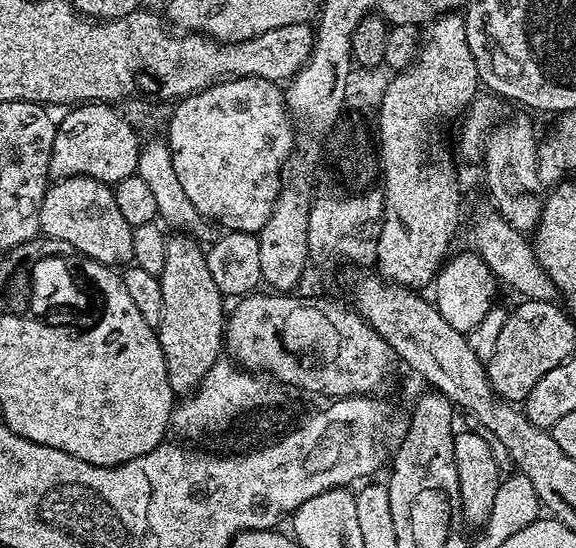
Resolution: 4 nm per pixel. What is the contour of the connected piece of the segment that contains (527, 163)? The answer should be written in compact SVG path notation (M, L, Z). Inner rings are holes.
M513 118L510 122L504 122L493 127L493 133L485 143L485 182L493 197L492 205L500 211L507 224L511 224L511 228L520 234L528 235L536 231L543 213L543 183L537 163L539 135L525 118Z

